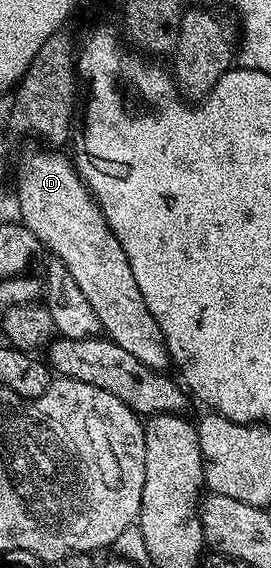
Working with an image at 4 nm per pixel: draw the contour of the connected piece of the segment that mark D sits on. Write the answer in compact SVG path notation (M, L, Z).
M59 150L47 151L51 152L35 154L25 162L19 182L18 219L42 242L44 249L54 259L68 268L74 281L81 286L82 293L89 298L106 339L117 342L117 346L122 346L128 354L133 354L137 362L163 372L171 364L171 355L161 334L161 326L157 326L157 318L149 314L145 298L141 298L137 278L133 278L133 270L129 266L129 258L125 258L125 250L121 250L121 242L117 242L117 238L111 233L111 228L105 222L105 214L100 210L91 191L87 189L87 184L80 178L79 169L75 167L72 157L62 156L59 153L62 151Z

